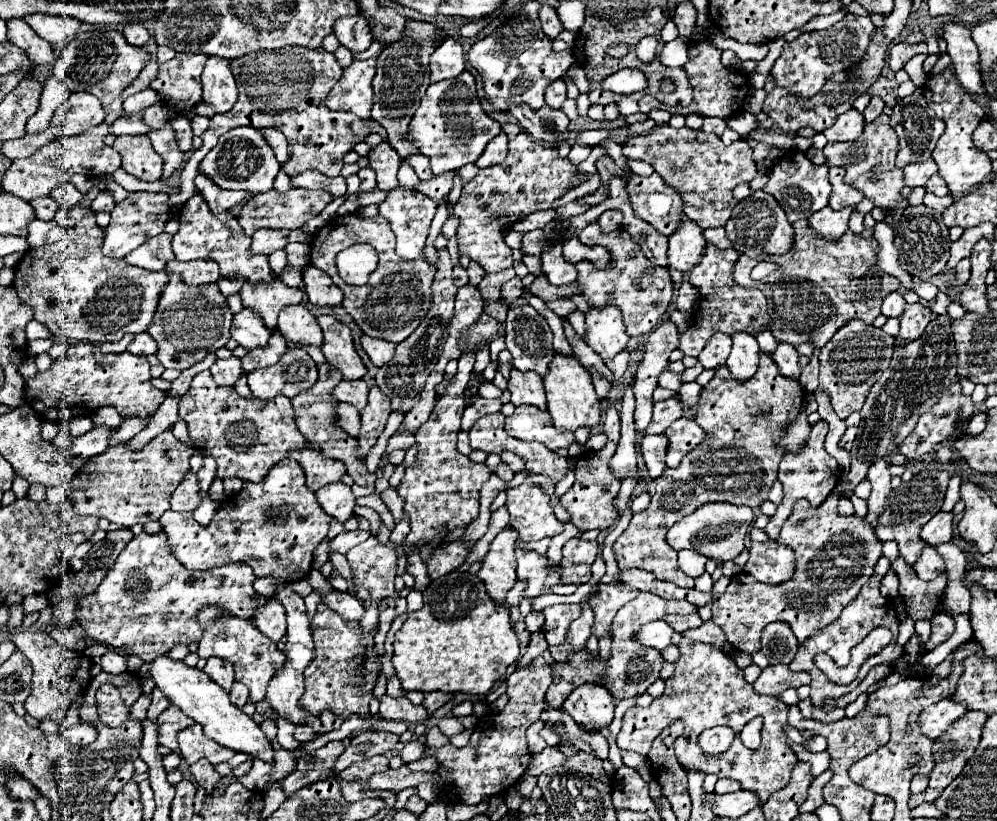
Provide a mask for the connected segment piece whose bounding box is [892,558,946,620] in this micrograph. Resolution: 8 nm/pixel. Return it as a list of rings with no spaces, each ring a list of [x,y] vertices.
[[[898,558],[892,562],[892,570],[900,578],[900,596],[908,608],[908,616],[912,620],[930,620],[940,606],[942,592],[946,588],[946,574],[940,574],[932,582],[924,582],[916,576],[916,572]]]

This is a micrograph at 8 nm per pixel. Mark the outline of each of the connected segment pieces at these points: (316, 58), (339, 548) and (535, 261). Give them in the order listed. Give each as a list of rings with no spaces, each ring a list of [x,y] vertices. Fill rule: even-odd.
[[[286,46],[280,50],[264,50],[264,52],[256,52],[256,54],[246,54],[244,58],[236,58],[236,82],[238,82],[238,100],[234,104],[234,108],[226,114],[216,114],[210,120],[210,128],[206,130],[206,134],[202,134],[202,148],[194,150],[190,154],[190,160],[184,164],[182,174],[180,174],[180,186],[178,186],[178,194],[170,196],[170,208],[176,210],[182,204],[186,204],[194,194],[196,194],[196,186],[194,186],[194,178],[196,178],[196,170],[200,164],[200,158],[204,158],[218,142],[218,138],[236,128],[236,126],[252,126],[252,128],[264,128],[264,126],[276,126],[288,140],[288,147],[291,151],[288,162],[282,164],[282,169],[290,176],[303,173],[306,170],[318,170],[324,176],[338,176],[344,162],[342,156],[346,152],[350,152],[358,142],[364,142],[364,138],[368,134],[380,134],[382,138],[386,138],[386,130],[376,122],[376,120],[362,120],[356,118],[354,114],[344,114],[344,112],[332,112],[326,106],[326,94],[332,90],[332,86],[340,80],[342,76],[342,68],[336,62],[336,58],[326,52],[324,48],[316,48],[316,50],[304,50],[302,46]]]
[[[364,530],[342,532],[342,534],[338,534],[336,538],[332,538],[332,542],[330,542],[330,546],[332,546],[332,552],[346,554],[350,548],[358,546],[358,544],[360,544],[360,542],[364,542],[368,536],[370,536],[370,532],[364,532]]]
[[[523,255],[522,262],[526,265],[529,273],[534,276],[545,275],[541,268],[541,258],[537,256]]]

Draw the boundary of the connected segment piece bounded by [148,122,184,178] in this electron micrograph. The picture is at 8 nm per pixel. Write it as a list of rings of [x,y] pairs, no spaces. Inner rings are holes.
[[[170,122],[162,130],[150,130],[148,138],[152,140],[154,150],[164,160],[164,176],[162,178],[170,178],[180,168],[180,164],[184,162],[184,154],[180,152],[180,148],[174,140],[174,130],[172,130]]]

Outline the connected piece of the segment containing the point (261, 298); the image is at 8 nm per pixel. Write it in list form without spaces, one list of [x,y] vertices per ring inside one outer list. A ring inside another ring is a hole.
[[[280,278],[272,286],[248,286],[246,282],[240,288],[240,298],[244,308],[258,312],[270,330],[276,328],[278,314],[284,306],[300,304],[304,292],[300,288],[286,286]]]

